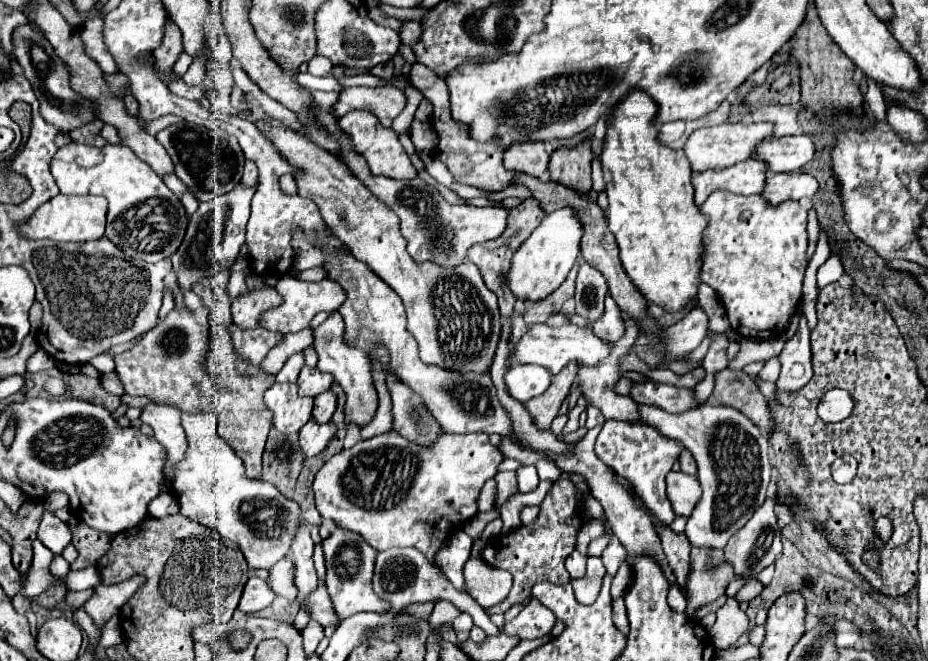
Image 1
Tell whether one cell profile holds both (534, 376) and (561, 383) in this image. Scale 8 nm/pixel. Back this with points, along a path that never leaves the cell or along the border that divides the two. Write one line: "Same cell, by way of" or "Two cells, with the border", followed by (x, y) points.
Two cells, with the border (525, 404), (531, 398), (540, 396), (545, 390), (549, 389), (552, 375)

